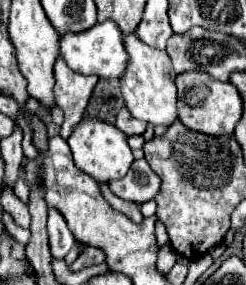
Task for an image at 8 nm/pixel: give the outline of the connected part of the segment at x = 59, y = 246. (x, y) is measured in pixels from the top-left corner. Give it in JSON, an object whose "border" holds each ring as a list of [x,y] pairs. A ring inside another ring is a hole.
{"border":[[[49,208],[49,220],[47,220],[47,230],[49,230],[49,244],[51,244],[51,256],[53,258],[65,258],[65,254],[75,246],[75,238],[71,230],[67,228],[65,218],[59,214],[59,210]]]}

